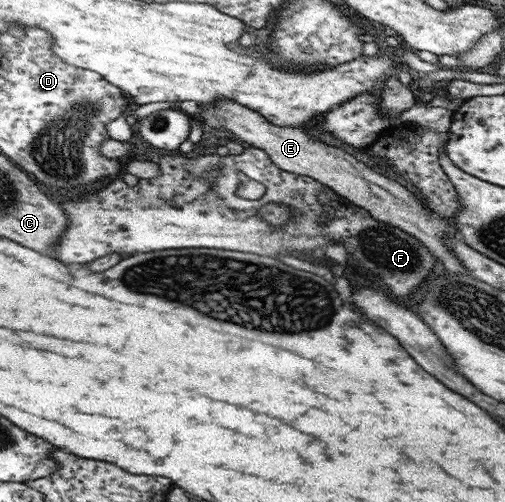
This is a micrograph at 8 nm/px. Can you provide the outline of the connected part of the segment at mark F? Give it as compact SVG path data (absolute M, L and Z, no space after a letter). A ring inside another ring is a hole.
M248 146L240 155L203 155L195 159L180 156L163 156L157 162L159 174L153 178L139 179L138 183L129 187L121 178L115 178L105 183L100 189L81 196L63 198L59 207L67 215L66 227L61 237L55 243L51 257L63 263L87 263L97 257L111 252L122 256L133 253L147 253L161 251L161 249L183 249L183 247L207 247L207 249L227 249L227 251L241 251L241 253L255 253L255 255L295 255L310 259L311 257L324 257L323 249L329 241L339 242L343 245L347 257L359 263L359 267L367 269L371 275L381 277L389 291L395 297L407 297L413 287L417 287L433 267L433 255L429 255L427 247L419 243L415 237L388 225L379 223L368 212L356 204L348 202L337 195L326 185L312 180L305 175L297 175L279 169L269 160L269 157L259 148ZM219 170L219 177L213 183L203 179L203 172ZM237 171L245 177L261 183L265 192L257 200L244 199L235 194L239 185ZM269 202L283 202L291 208L291 217L285 221L281 228L271 228L267 221L259 215L259 208Z

